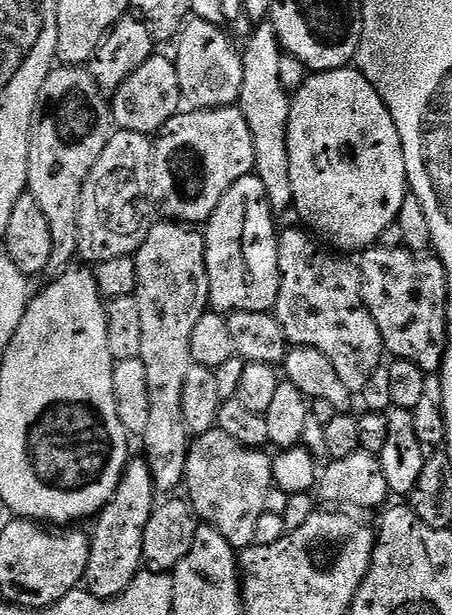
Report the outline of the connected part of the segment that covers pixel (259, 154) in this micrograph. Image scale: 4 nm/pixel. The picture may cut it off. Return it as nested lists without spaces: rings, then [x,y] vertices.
[[[267,23],[258,24],[255,33],[243,49],[244,82],[237,104],[249,121],[250,132],[254,135],[254,172],[261,181],[264,198],[276,218],[281,219],[294,202],[293,174],[287,153],[286,122],[290,119],[290,98],[279,87],[276,73],[281,44],[274,28]]]

